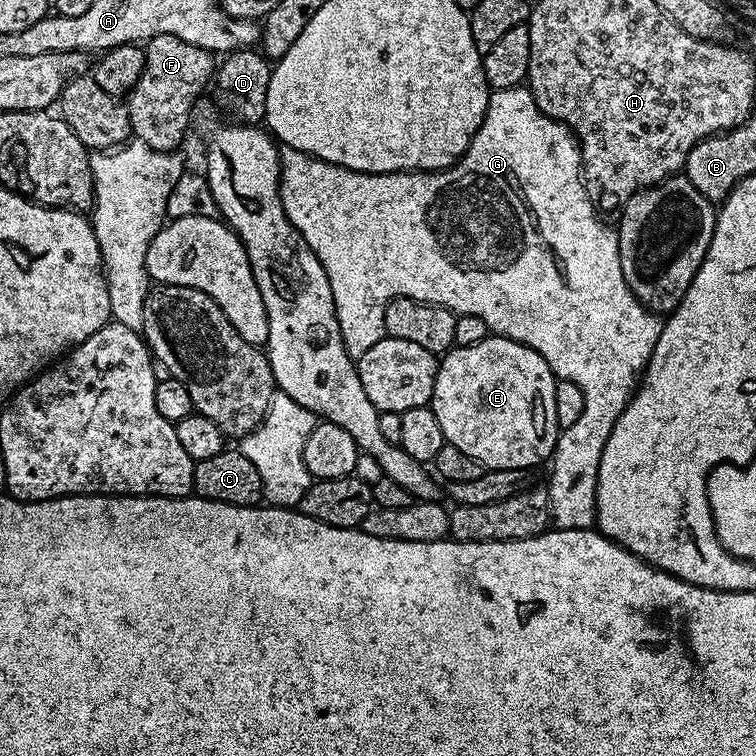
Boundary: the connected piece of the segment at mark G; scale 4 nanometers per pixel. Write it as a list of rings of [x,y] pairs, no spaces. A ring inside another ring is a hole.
[[[527,86],[518,88],[498,88],[495,89],[488,97],[488,105],[486,106],[486,114],[482,126],[478,126],[478,130],[474,134],[474,138],[470,142],[470,146],[464,152],[463,158],[452,165],[451,168],[442,168],[438,172],[387,172],[386,174],[370,174],[369,172],[355,172],[354,170],[346,170],[337,164],[331,164],[325,160],[314,158],[305,152],[299,152],[293,148],[284,148],[280,153],[280,197],[282,198],[282,206],[286,210],[286,218],[290,218],[290,222],[295,226],[302,238],[306,238],[306,242],[310,246],[310,250],[314,250],[314,254],[318,258],[318,262],[322,262],[322,270],[326,270],[326,278],[330,278],[330,290],[334,294],[334,306],[336,307],[336,317],[338,318],[338,326],[342,330],[342,338],[346,350],[354,358],[359,358],[362,354],[366,354],[366,350],[370,350],[370,346],[374,346],[374,342],[378,342],[382,338],[382,329],[384,327],[384,311],[391,300],[396,300],[399,296],[405,296],[411,300],[421,300],[427,304],[437,304],[443,308],[449,308],[451,312],[455,312],[457,316],[465,316],[466,314],[474,314],[478,318],[482,318],[482,322],[486,322],[489,333],[505,336],[511,340],[517,340],[520,344],[525,344],[530,350],[534,350],[540,357],[548,363],[552,375],[557,380],[569,380],[574,382],[574,386],[578,386],[578,390],[582,390],[582,394],[586,398],[586,407],[582,409],[582,415],[578,417],[578,422],[574,422],[574,426],[563,429],[556,437],[556,448],[550,457],[550,465],[552,464],[552,473],[548,476],[546,487],[548,489],[548,497],[550,498],[550,510],[552,511],[551,523],[556,528],[565,528],[566,530],[582,530],[583,528],[592,528],[596,522],[596,487],[598,486],[598,462],[602,458],[602,450],[606,446],[606,438],[610,438],[610,430],[614,426],[614,422],[620,419],[622,410],[626,410],[626,406],[632,401],[632,393],[638,387],[638,381],[641,379],[642,373],[648,367],[648,360],[654,354],[654,346],[658,346],[658,338],[664,329],[661,317],[652,309],[647,308],[642,301],[636,299],[636,295],[630,290],[630,286],[626,286],[626,278],[622,274],[622,262],[620,261],[620,251],[618,250],[618,238],[616,237],[616,228],[608,225],[606,221],[599,220],[597,209],[592,203],[592,199],[588,196],[588,185],[584,182],[582,175],[582,161],[580,158],[580,146],[576,142],[572,131],[568,129],[560,120],[550,118],[546,114],[542,114],[542,110],[538,110],[538,102],[534,102],[532,91]]]

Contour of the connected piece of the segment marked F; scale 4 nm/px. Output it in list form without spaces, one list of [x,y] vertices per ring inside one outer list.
[[[170,34],[147,41],[144,53],[146,66],[142,70],[142,78],[138,78],[126,97],[132,136],[154,150],[176,152],[188,132],[192,107],[203,94],[204,87],[207,84],[209,87],[218,64],[213,53],[202,46],[190,46],[190,42],[182,42],[182,38],[174,38]]]

